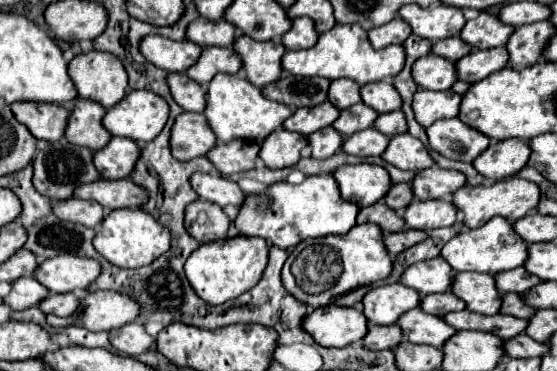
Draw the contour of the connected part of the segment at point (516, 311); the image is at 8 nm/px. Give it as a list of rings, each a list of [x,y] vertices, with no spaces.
[[[510,292],[510,294],[504,294],[504,302],[502,302],[500,312],[510,314],[510,316],[516,316],[516,318],[526,318],[526,320],[530,320],[530,318],[536,314],[536,308],[528,306],[528,304],[522,300],[522,296]]]

